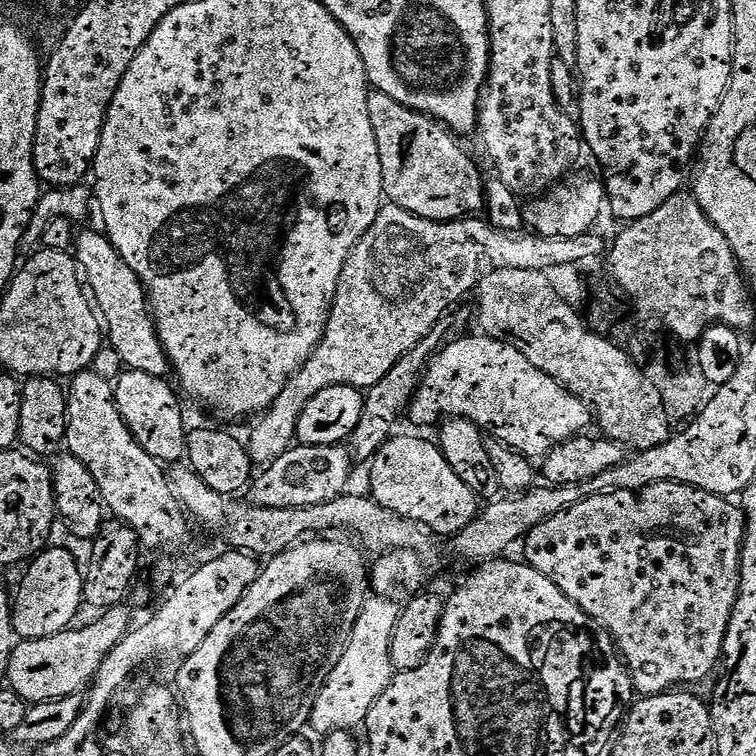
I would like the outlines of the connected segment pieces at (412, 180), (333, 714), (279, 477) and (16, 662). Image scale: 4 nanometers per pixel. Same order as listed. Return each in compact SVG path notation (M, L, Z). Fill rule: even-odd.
M371 95L368 105L371 108L374 132L378 138L378 152L382 158L384 194L391 203L424 219L441 222L459 220L483 209L486 202L486 182L482 180L475 162L460 144L461 139L457 133L447 124L433 120L421 112L404 108L388 96Z
M384 594L369 595L362 606L362 614L358 614L358 622L354 622L350 642L314 702L310 728L320 732L321 737L341 730L356 730L359 724L361 727L376 699L383 694L386 686L392 684L392 635L401 611L401 605L396 605Z
M343 443L326 446L292 446L287 452L273 459L264 473L254 480L262 507L310 507L326 503L340 496L348 487L352 476L354 456ZM346 487L346 488L344 488Z
M129 603L116 604L107 609L105 620L96 620L92 628L77 632L65 630L42 639L19 641L13 645L9 662L7 685L19 697L35 706L62 697L81 695L91 687L104 656L130 633L134 621Z

